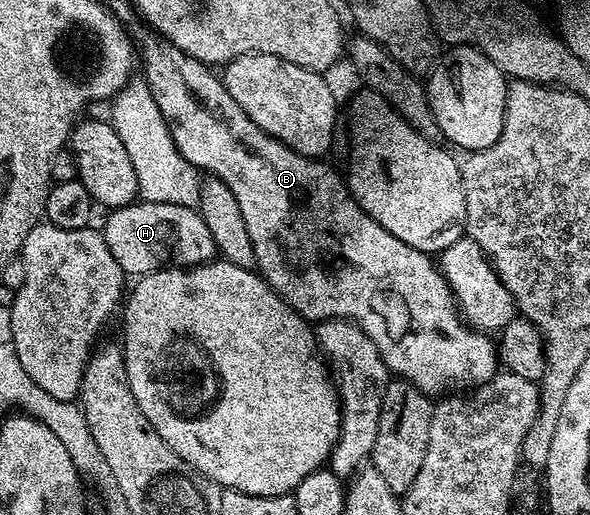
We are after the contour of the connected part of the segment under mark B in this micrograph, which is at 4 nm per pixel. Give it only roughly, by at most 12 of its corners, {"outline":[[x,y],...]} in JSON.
{"outline":[[132,33],[180,155],[232,191],[257,272],[311,323],[390,321],[427,395],[499,372],[429,253],[221,76]]}

